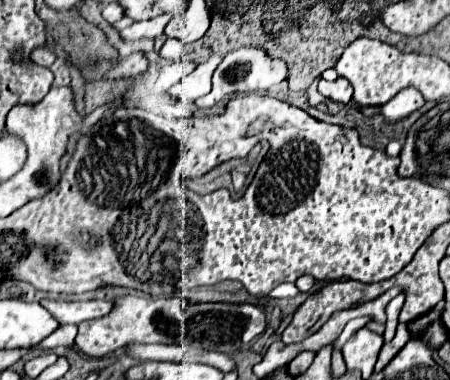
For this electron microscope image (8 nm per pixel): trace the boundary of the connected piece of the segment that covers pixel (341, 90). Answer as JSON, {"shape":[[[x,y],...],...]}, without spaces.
{"shape":[[[320,79],[318,91],[334,103],[348,103],[352,99],[352,85],[344,79],[338,79],[338,81],[332,81],[332,83]]]}

